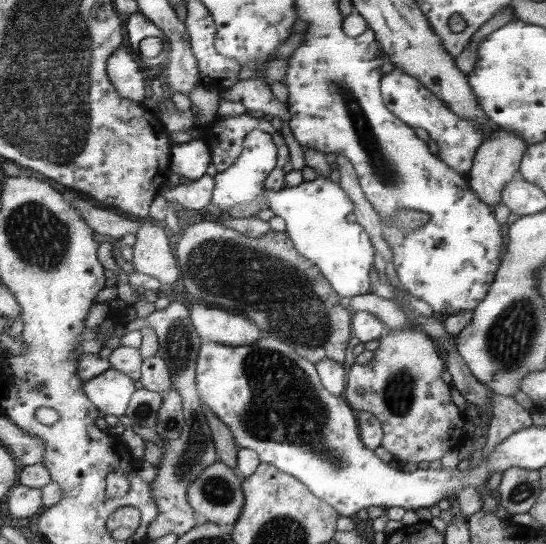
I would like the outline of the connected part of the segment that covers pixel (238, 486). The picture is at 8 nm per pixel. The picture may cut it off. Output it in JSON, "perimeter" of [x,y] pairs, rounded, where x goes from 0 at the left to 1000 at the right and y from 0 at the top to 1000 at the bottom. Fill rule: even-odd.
{"perimeter":[[[392,853],[385,857],[344,901],[344,919],[355,930],[359,945],[370,956],[381,956],[388,963],[399,967],[414,967],[414,963],[436,963],[440,949],[451,934],[451,912],[447,912],[447,879],[440,871],[432,871],[429,864],[421,864],[414,853]]]}

